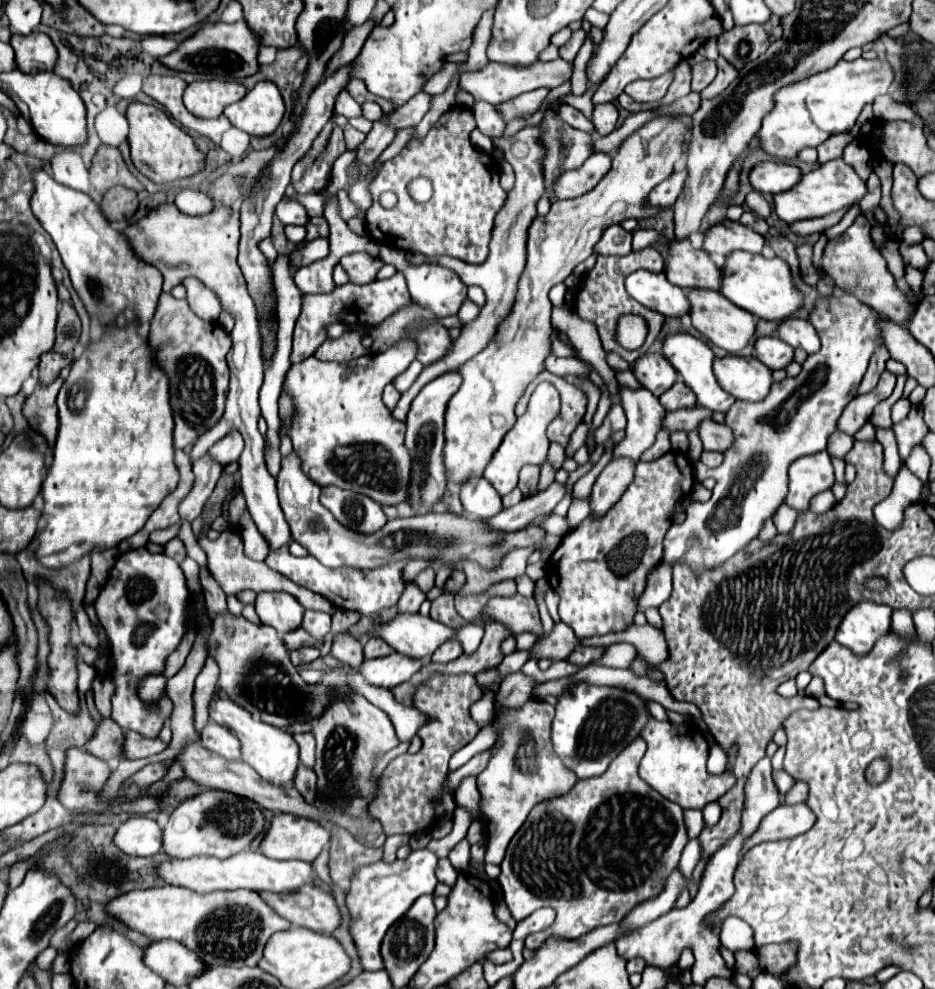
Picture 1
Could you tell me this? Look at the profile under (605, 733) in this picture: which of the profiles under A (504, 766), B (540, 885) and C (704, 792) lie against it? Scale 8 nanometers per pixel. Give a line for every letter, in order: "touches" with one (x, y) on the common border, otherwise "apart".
A: touches (555, 752)
B: touches (611, 760)
C: touches (644, 724)

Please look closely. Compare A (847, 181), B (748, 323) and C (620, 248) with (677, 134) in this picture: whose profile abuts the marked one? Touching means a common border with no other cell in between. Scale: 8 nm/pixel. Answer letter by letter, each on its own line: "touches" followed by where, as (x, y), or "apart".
A: apart
B: apart
C: touches (602, 233)

